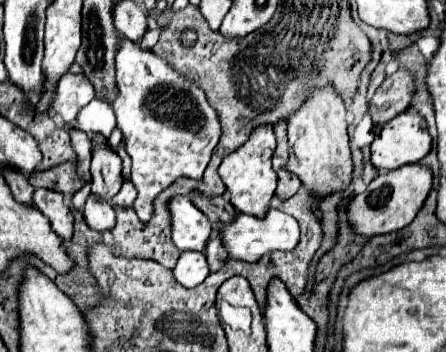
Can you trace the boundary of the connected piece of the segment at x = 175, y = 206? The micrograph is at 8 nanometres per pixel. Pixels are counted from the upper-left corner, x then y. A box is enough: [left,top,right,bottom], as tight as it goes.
[167,195,211,251]

